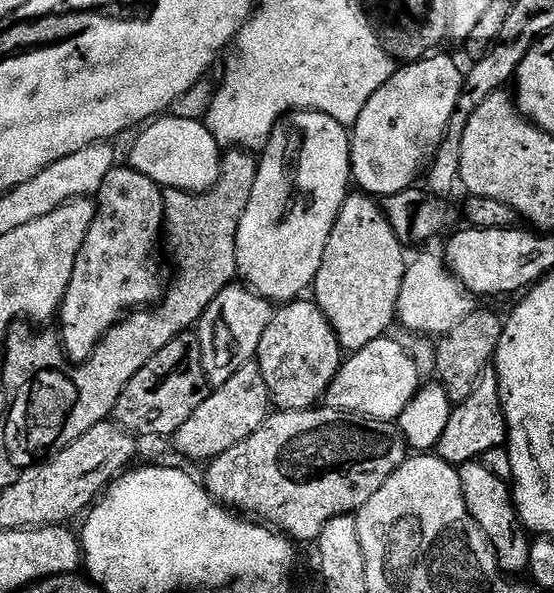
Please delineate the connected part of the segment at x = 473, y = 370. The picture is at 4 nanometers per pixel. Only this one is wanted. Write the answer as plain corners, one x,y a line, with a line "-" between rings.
475,308
452,331
448,331
439,341
434,353
434,365
438,368
437,380
446,386
451,402
467,401
474,393
483,373
494,360
494,352
500,347
500,335
504,321
490,309

